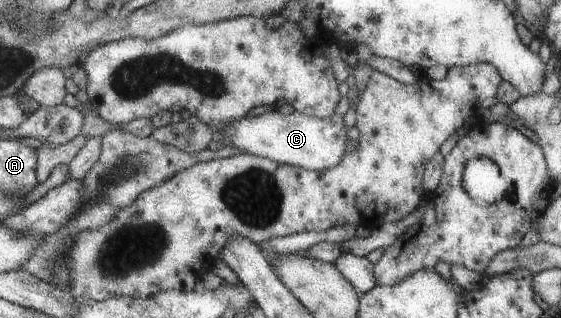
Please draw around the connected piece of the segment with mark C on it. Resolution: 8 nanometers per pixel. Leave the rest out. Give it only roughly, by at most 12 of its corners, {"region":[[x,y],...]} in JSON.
{"region":[[295,110],[216,131],[239,152],[326,171],[350,152],[343,117]]}

